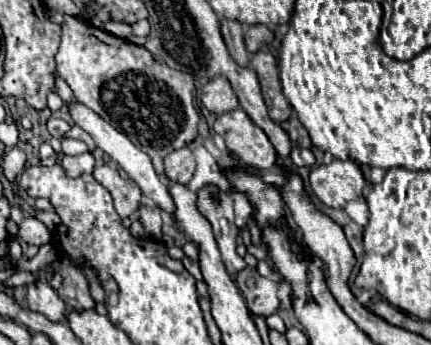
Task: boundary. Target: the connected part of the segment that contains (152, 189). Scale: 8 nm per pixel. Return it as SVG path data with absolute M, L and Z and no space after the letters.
M74 101L74 103L70 103L68 107L70 107L70 115L72 115L74 123L76 123L78 127L82 127L82 129L94 139L94 143L96 143L98 149L102 149L106 155L112 157L112 161L116 163L120 175L122 175L122 177L126 175L126 177L130 177L132 181L136 181L138 187L142 189L142 193L144 193L146 197L150 197L152 201L156 201L164 211L172 213L172 211L174 211L174 201L172 201L172 197L170 197L170 193L168 193L168 189L166 189L166 183L158 179L158 175L156 175L156 171L154 171L154 167L152 167L150 157L148 157L146 153L142 153L124 133L120 133L118 129L114 129L108 121L102 121L102 117L98 117L98 113L94 113L92 109L86 109L86 105Z

